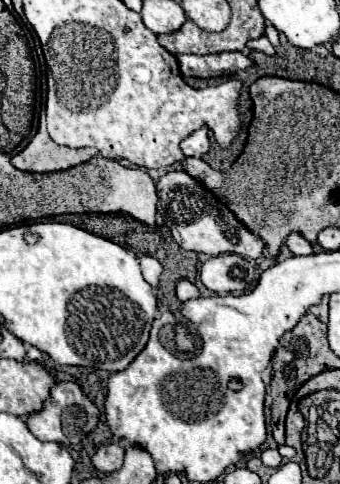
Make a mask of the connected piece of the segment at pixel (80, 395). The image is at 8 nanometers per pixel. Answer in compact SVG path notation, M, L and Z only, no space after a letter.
M67 381L67 383L59 383L53 387L51 391L51 397L45 401L45 407L39 411L39 413L33 413L27 421L31 433L41 439L41 441L55 441L55 443L61 443L65 447L69 445L77 445L79 441L83 441L95 427L97 427L97 421L99 421L99 409L97 405L83 393L83 389L73 383L73 381Z

